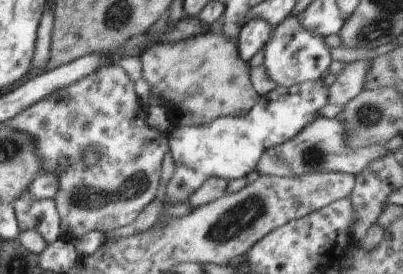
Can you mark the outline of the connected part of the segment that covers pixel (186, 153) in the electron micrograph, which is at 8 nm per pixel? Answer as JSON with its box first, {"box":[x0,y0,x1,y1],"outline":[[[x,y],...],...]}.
{"box":[161,79,329,203],"outline":[[[323,79],[301,83],[298,85],[287,87],[277,86],[269,94],[260,96],[254,107],[247,114],[232,117],[219,117],[205,125],[179,125],[171,133],[170,147],[171,154],[176,164],[173,177],[168,183],[165,197],[161,197],[162,201],[168,203],[185,203],[190,196],[194,194],[209,178],[219,177],[230,181],[239,177],[247,177],[247,175],[258,166],[263,154],[270,148],[283,144],[286,140],[293,139],[299,134],[303,128],[306,128],[319,118],[315,117],[315,112],[329,104],[329,88],[323,85]]]}

